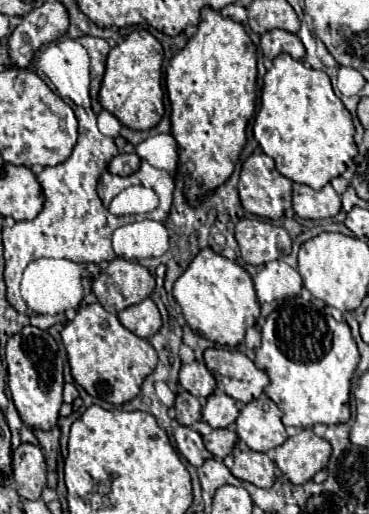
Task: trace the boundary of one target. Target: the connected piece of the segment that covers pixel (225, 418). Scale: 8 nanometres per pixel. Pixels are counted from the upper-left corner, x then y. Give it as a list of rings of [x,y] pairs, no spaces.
[[[216,391],[208,397],[208,403],[204,405],[202,409],[202,419],[214,427],[214,429],[220,429],[220,427],[228,427],[236,421],[240,409],[238,409],[238,403],[228,397],[226,393],[222,391]]]

